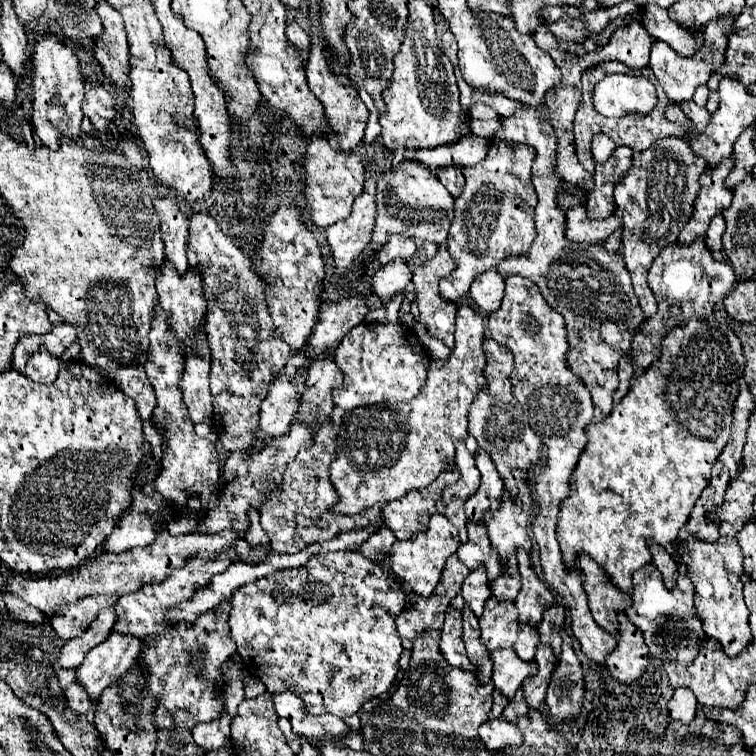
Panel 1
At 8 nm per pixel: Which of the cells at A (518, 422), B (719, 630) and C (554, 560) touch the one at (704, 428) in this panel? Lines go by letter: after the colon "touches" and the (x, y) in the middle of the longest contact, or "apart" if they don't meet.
A: apart
B: touches (676, 540)
C: touches (564, 498)

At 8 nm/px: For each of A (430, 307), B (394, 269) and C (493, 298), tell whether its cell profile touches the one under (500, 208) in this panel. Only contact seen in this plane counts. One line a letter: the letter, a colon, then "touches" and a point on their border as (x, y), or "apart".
A: touches (447, 274)
B: apart
C: touches (476, 277)

